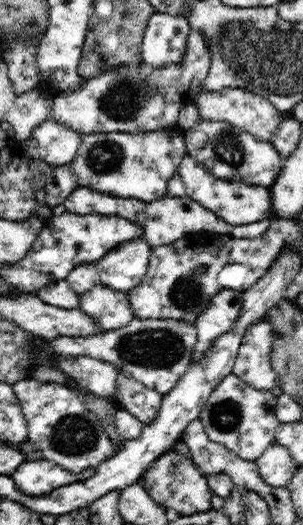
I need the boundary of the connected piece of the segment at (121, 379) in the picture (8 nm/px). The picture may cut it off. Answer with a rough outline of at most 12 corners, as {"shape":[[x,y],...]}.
{"shape":[[119,372],[117,404],[151,423],[163,395]]}

